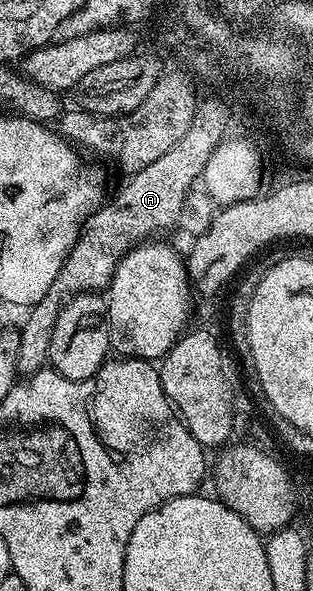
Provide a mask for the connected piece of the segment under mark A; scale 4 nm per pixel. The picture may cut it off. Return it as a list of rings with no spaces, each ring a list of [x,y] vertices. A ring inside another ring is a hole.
[[[202,105],[194,113],[193,124],[168,153],[131,174],[114,199],[112,197],[91,215],[48,293],[27,312],[28,317],[24,325],[21,324],[20,350],[16,357],[19,376],[35,375],[47,366],[52,329],[67,300],[86,291],[98,293],[107,290],[123,256],[142,242],[161,236],[158,234],[170,230],[177,223],[194,181],[201,178],[210,156],[224,140],[222,130],[226,124],[227,109]]]

